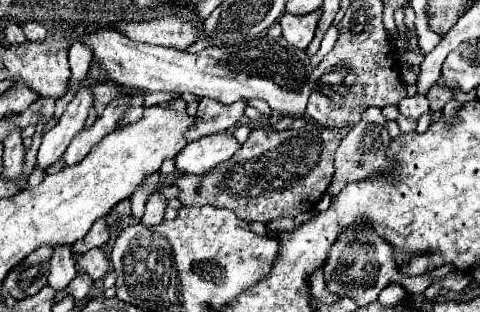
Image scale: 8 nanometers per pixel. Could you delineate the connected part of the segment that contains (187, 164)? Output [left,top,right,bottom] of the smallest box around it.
[176,133,240,175]

